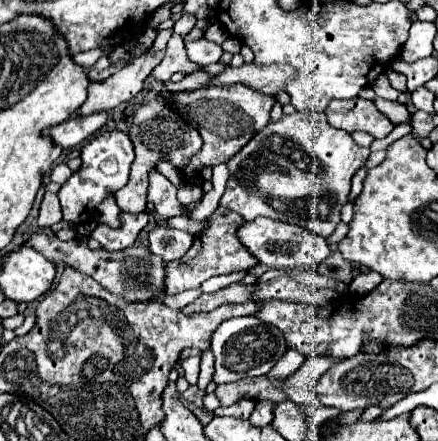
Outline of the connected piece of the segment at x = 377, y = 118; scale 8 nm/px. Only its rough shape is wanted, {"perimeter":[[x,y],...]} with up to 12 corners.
{"perimeter":[[334,100],[330,126],[384,138],[394,124],[372,100]]}

